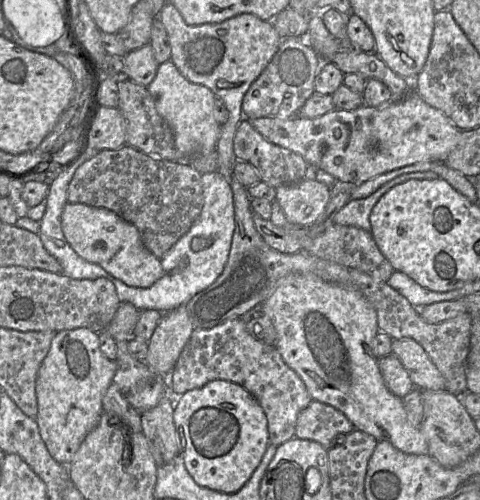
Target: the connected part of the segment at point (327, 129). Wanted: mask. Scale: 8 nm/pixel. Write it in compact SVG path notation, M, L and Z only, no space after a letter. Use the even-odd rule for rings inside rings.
M414 89L401 97L394 97L382 107L363 104L351 111L333 109L312 119L295 116L288 119L265 117L248 121L271 143L299 154L308 165L324 170L336 181L355 185L418 162L443 162L460 142L462 132L441 111L428 105Z

